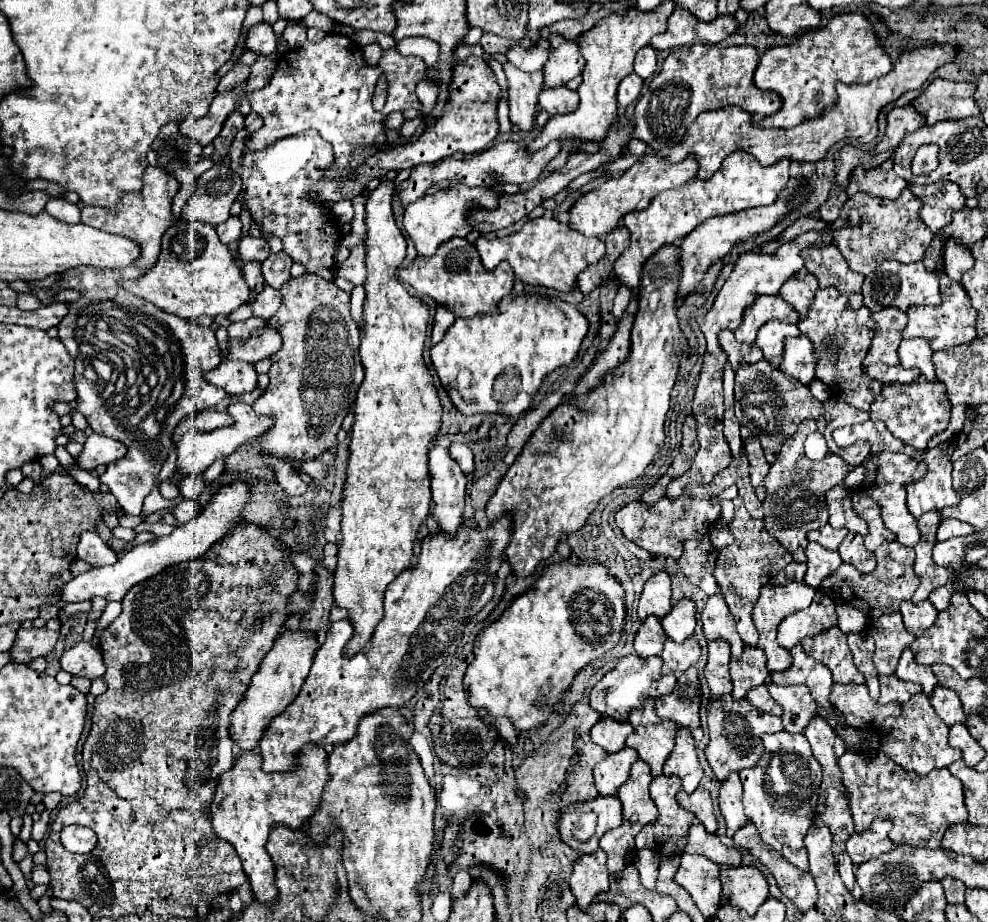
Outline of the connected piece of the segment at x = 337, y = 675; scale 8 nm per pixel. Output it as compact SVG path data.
M508 515L496 519L486 529L470 531L460 527L456 539L442 533L426 537L416 565L398 575L386 589L386 613L368 645L352 659L342 657L342 649L352 637L350 621L332 623L296 701L274 717L258 743L264 761L262 769L266 773L296 771L296 755L304 745L314 743L324 749L342 745L354 739L364 715L382 707L400 709L408 703L416 695L418 685L426 683L434 669L442 665L444 659L438 657L448 657L456 651L466 623L492 599L494 577L504 561L508 543Z

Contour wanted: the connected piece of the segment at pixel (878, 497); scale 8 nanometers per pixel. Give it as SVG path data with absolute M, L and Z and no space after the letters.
M878 453L878 455L866 457L866 461L862 461L862 467L866 469L866 477L860 489L864 489L868 497L872 497L880 505L884 525L896 535L898 543L910 545L910 547L916 545L920 541L920 531L916 527L916 519L910 515L906 507L906 487L904 485L912 481L920 481L926 475L926 465L922 465L922 461L914 461L912 457L904 453Z

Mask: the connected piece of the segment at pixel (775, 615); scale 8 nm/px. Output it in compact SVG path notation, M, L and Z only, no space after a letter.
M792 561L790 565L786 565L780 573L776 573L760 591L760 597L756 601L756 607L754 607L754 623L758 627L758 633L760 633L760 639L758 639L758 647L766 653L766 667L768 671L784 671L786 667L790 667L792 659L790 659L790 651L782 649L776 641L776 627L780 625L780 621L788 615L788 613L794 613L794 609L804 609L806 607L806 595L804 593L810 593L810 603L814 599L814 593L816 589L814 587L808 587L804 583L804 573L806 573L806 563L796 563Z

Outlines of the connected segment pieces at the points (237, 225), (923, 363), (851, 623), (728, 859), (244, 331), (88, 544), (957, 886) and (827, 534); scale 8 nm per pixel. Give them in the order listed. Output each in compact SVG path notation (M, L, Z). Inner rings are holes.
M230 217L228 221L224 221L222 225L216 227L216 233L218 233L220 241L224 245L228 245L228 243L232 243L232 241L236 241L240 237L240 229L242 229L240 219L238 217Z
M902 339L900 347L898 347L898 357L900 357L900 365L906 369L920 369L920 373L928 379L928 381L936 381L936 373L934 373L934 365L932 365L932 349L928 345L928 341L924 339Z
M838 603L836 615L838 615L838 627L842 629L842 633L856 633L868 625L868 617L848 603Z
M700 823L690 825L688 831L688 845L684 849L686 853L698 853L708 857L710 861L718 863L720 867L724 865L740 865L742 863L742 853L734 847L726 847L716 835L706 833L706 829L702 829Z
M252 317L248 321L242 321L242 323L232 323L228 327L228 335L232 339L248 339L252 335L252 331L256 329L262 329L266 325L266 321L262 317Z
M86 531L80 537L78 543L78 559L88 561L90 567L102 567L102 565L112 565L118 555L100 539L98 533Z
M946 877L940 883L944 887L944 893L946 893L946 901L948 903L964 903L964 889L966 889L966 885L962 881L956 881L952 877Z
M826 523L822 529L818 529L818 531L810 531L810 533L808 533L808 541L820 543L822 547L836 551L846 535L848 535L848 531L846 531L844 527L842 527L842 529L834 529L830 523Z

